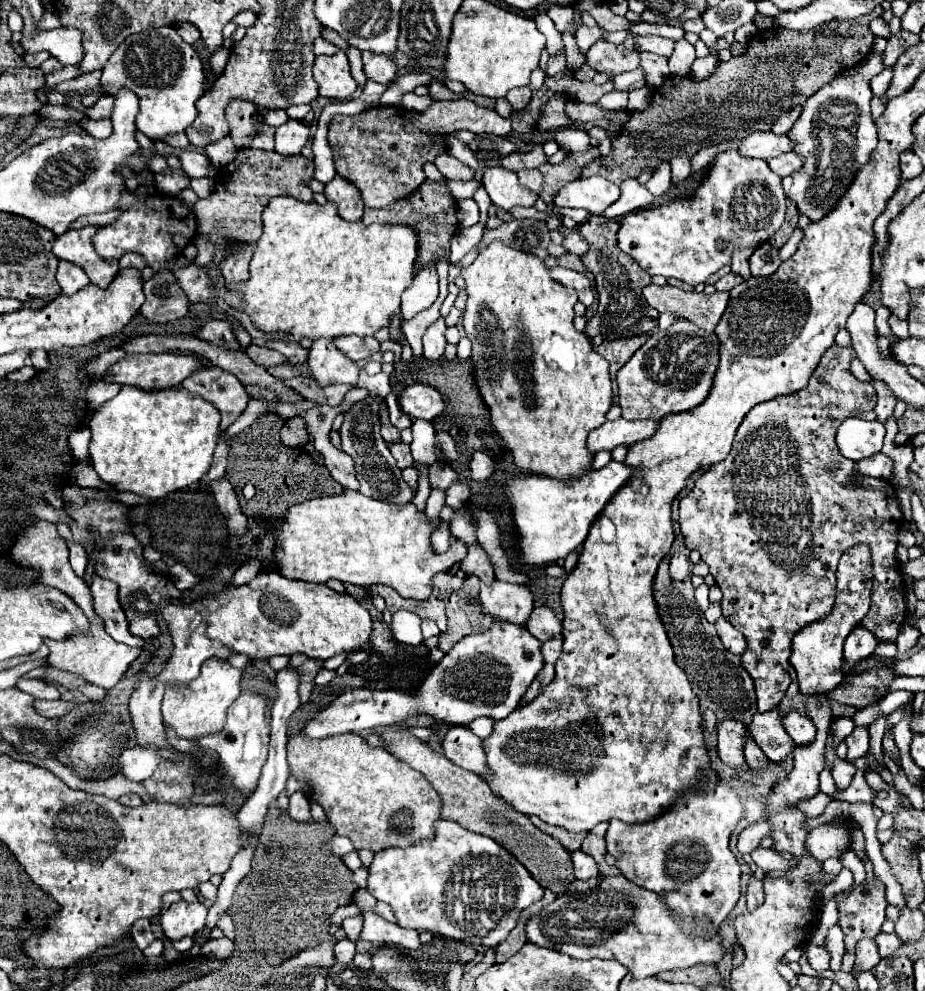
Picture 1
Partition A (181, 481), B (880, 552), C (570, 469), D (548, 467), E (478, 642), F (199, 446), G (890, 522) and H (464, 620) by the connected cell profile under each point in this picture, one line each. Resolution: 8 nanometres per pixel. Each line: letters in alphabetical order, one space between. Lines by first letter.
A F
B G
C D
E
H

